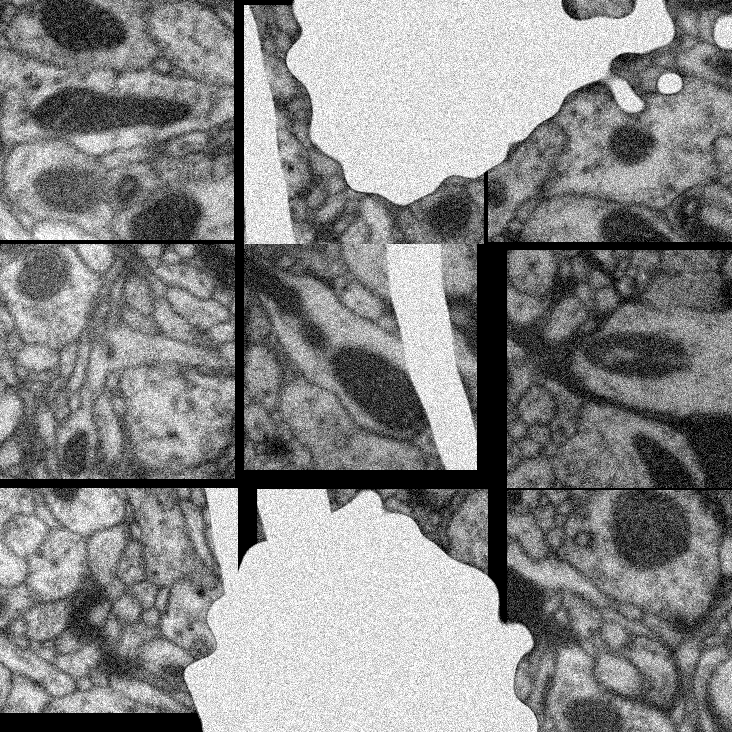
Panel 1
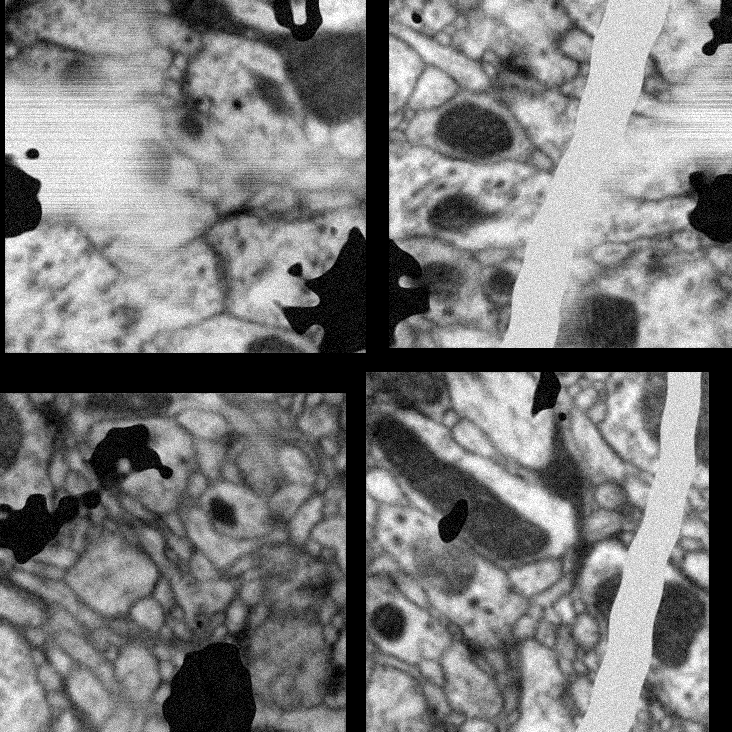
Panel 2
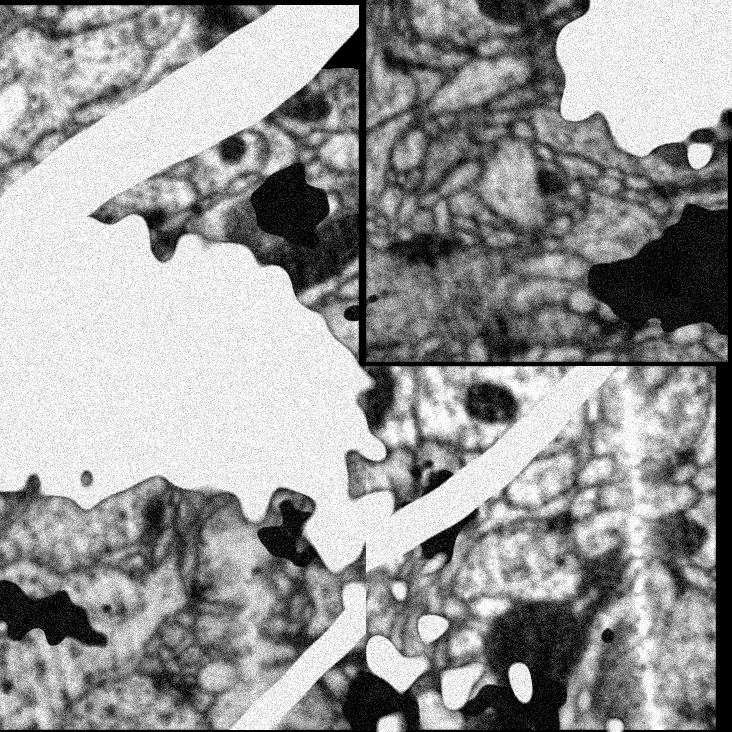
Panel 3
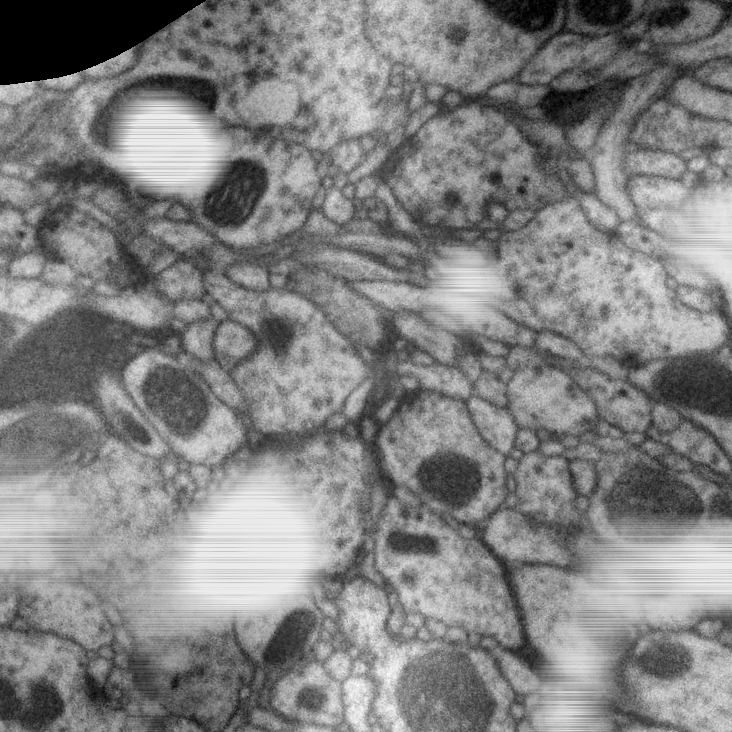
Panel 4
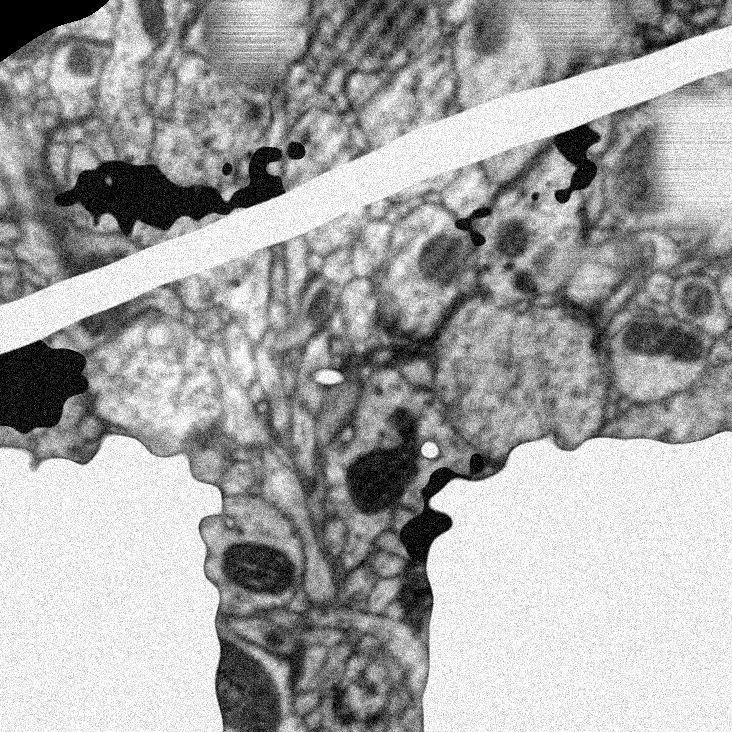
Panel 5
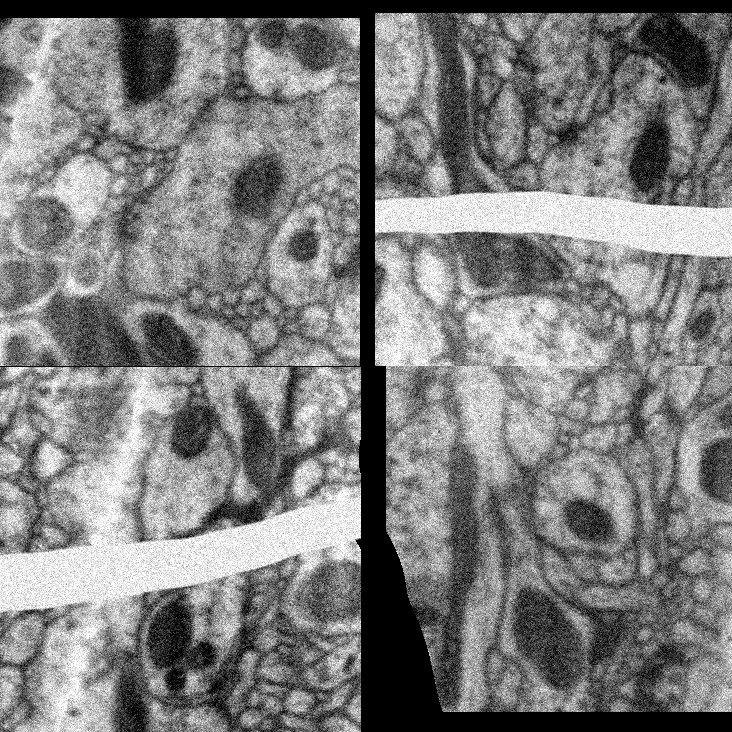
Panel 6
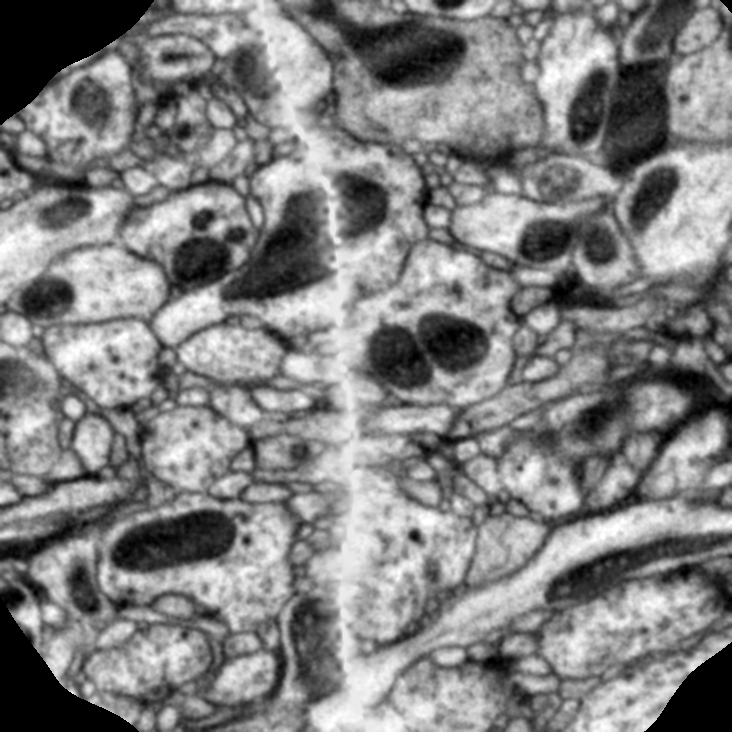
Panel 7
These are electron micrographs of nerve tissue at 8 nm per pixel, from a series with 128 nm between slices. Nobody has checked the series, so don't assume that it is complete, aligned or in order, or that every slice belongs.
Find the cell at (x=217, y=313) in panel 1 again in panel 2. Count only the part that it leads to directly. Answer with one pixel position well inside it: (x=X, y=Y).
(x=294, y=463)

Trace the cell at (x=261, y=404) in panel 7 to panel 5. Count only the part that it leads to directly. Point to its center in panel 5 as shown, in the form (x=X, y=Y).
(x=357, y=302)

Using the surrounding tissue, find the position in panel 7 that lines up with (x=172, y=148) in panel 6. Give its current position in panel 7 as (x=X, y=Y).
(x=412, y=149)

